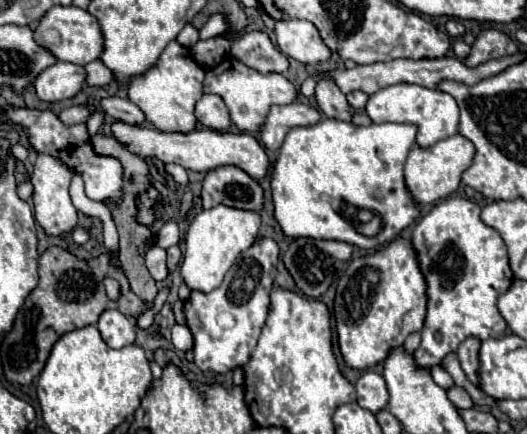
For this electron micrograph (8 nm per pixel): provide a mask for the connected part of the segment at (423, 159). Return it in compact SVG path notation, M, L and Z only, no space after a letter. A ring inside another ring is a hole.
M461 134L445 138L429 148L421 148L415 144L405 162L405 182L415 202L423 206L455 194L461 184L461 174L473 164L473 156L475 156L473 142Z

